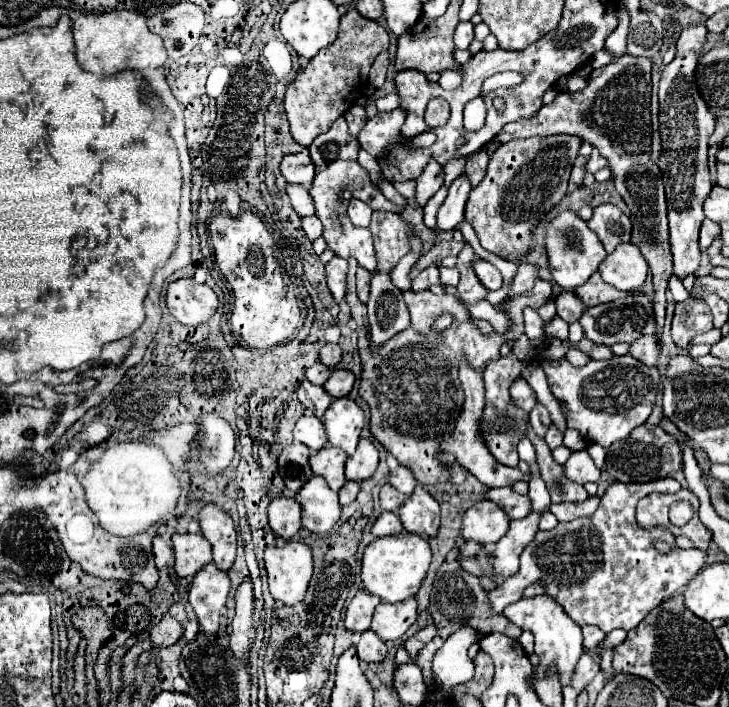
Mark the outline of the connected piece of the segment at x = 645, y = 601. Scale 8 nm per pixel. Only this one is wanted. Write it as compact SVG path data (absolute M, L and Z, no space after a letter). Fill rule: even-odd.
M674 478L654 480L650 484L610 484L600 500L600 508L590 518L558 524L554 530L540 530L534 536L532 544L520 556L520 570L498 590L488 592L490 610L494 614L502 614L508 604L521 599L530 582L540 582L548 588L548 594L564 606L564 612L580 626L594 624L606 634L616 628L626 632L636 628L652 608L684 588L708 560L708 552L696 548L682 550L676 546L670 532L662 528L644 530L634 518L640 498L652 492L676 494L680 490L682 486ZM656 540L666 542L670 552L662 554L656 550Z

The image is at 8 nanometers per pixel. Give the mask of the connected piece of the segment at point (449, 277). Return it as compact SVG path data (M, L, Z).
M440 266L440 280L442 280L442 284L450 284L450 286L456 286L458 284L458 268L454 266L454 268L444 268L444 266Z

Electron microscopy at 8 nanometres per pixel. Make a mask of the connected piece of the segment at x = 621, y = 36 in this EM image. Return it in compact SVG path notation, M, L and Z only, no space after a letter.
M620 4L618 8L618 28L608 36L606 44L604 44L604 50L608 50L612 54L614 60L618 60L620 56L626 54L626 34L628 34L628 24L630 24L630 18L626 14L626 8Z

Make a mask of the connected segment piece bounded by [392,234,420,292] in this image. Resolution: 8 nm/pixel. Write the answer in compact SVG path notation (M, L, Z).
M410 234L410 238L412 238L412 252L408 254L408 256L404 256L400 262L398 262L398 266L392 270L392 282L394 282L394 286L396 288L400 288L402 292L408 292L408 290L412 290L410 288L410 268L414 266L414 262L416 262L416 256L420 256L420 240L416 238L416 234Z

